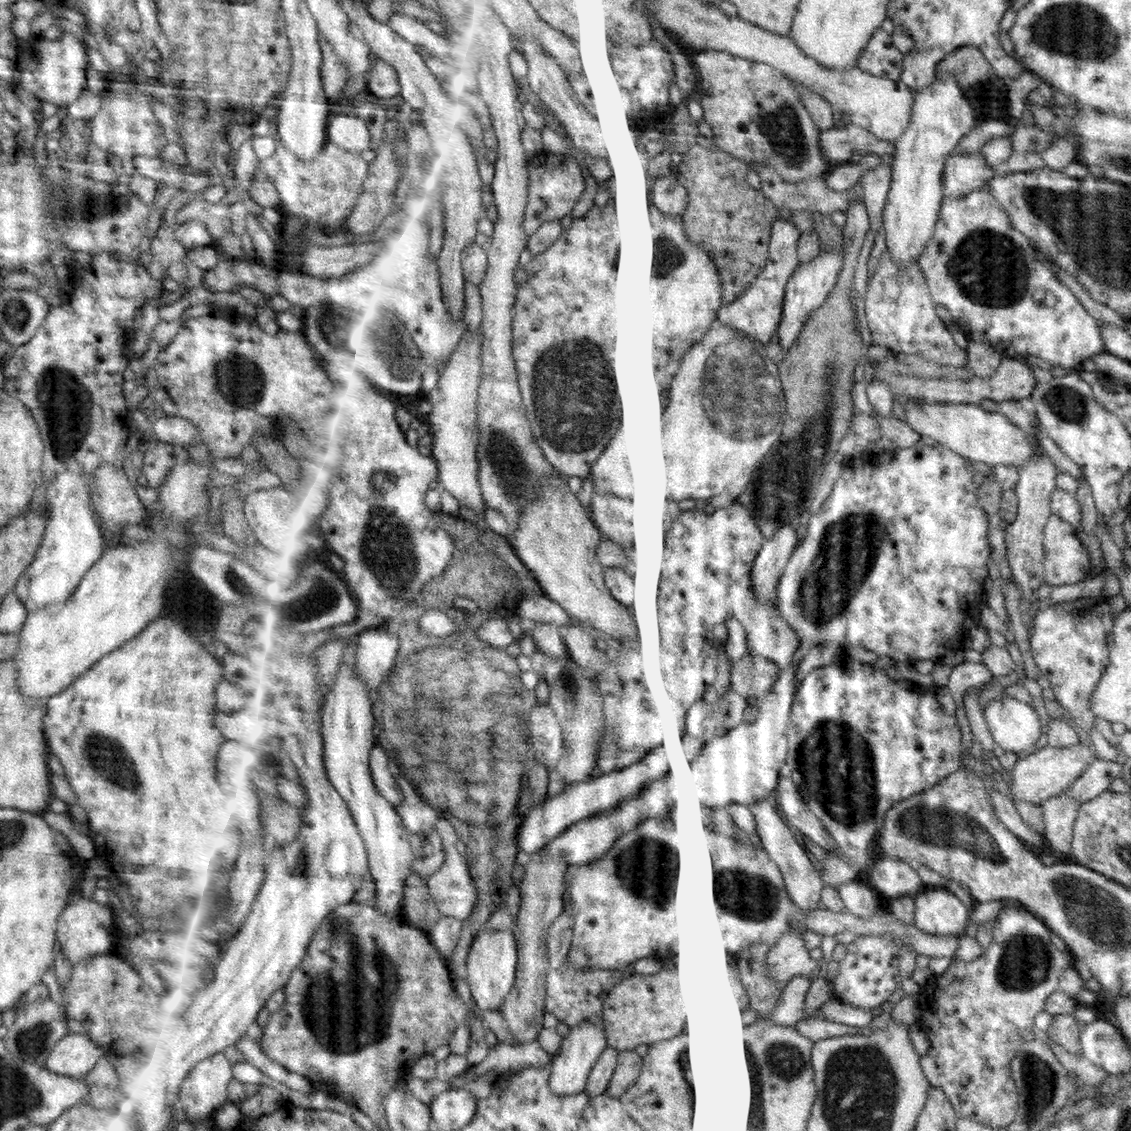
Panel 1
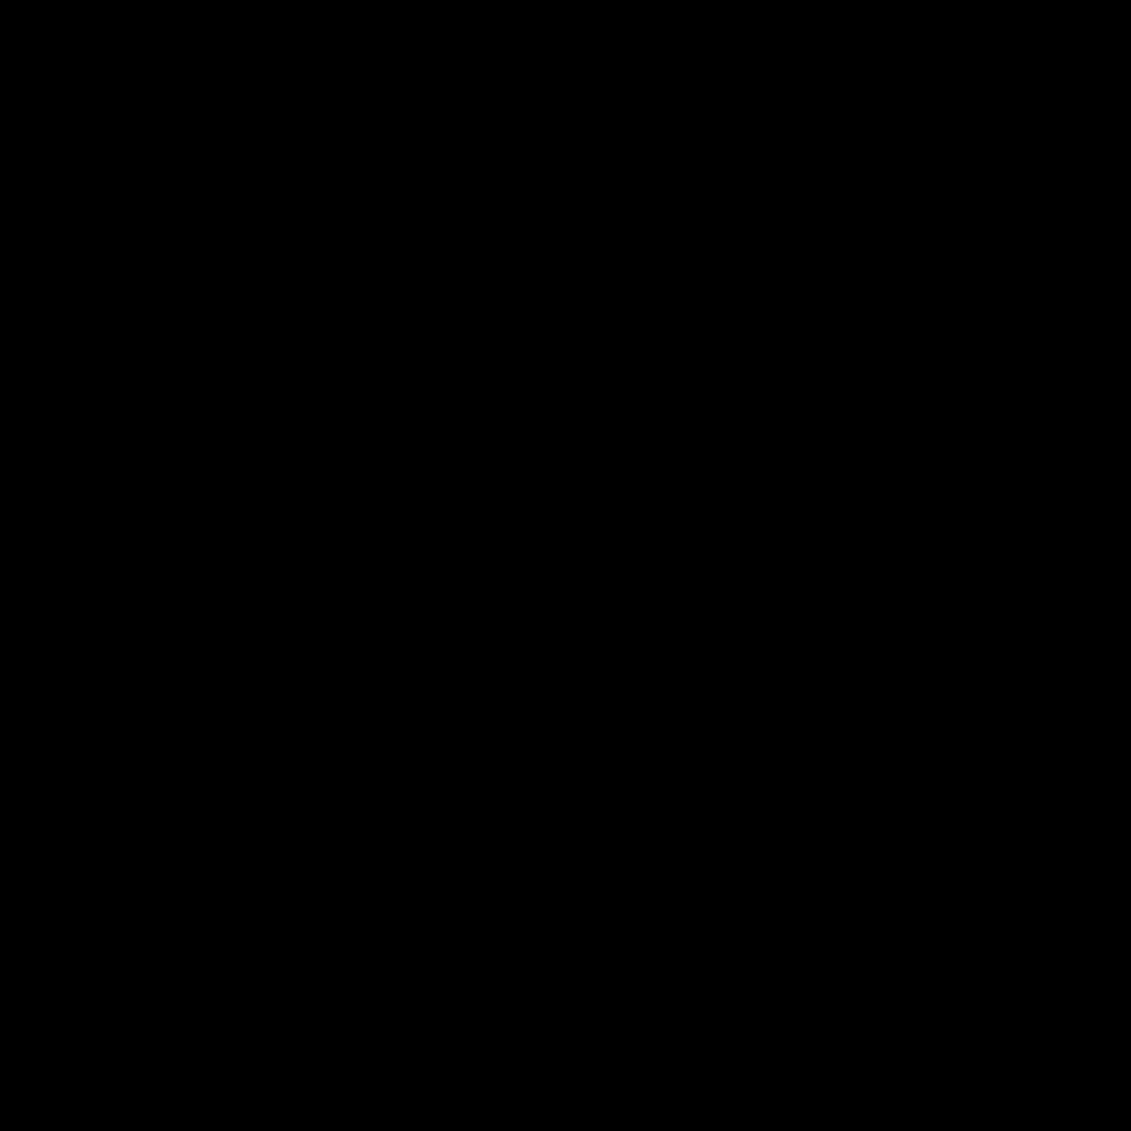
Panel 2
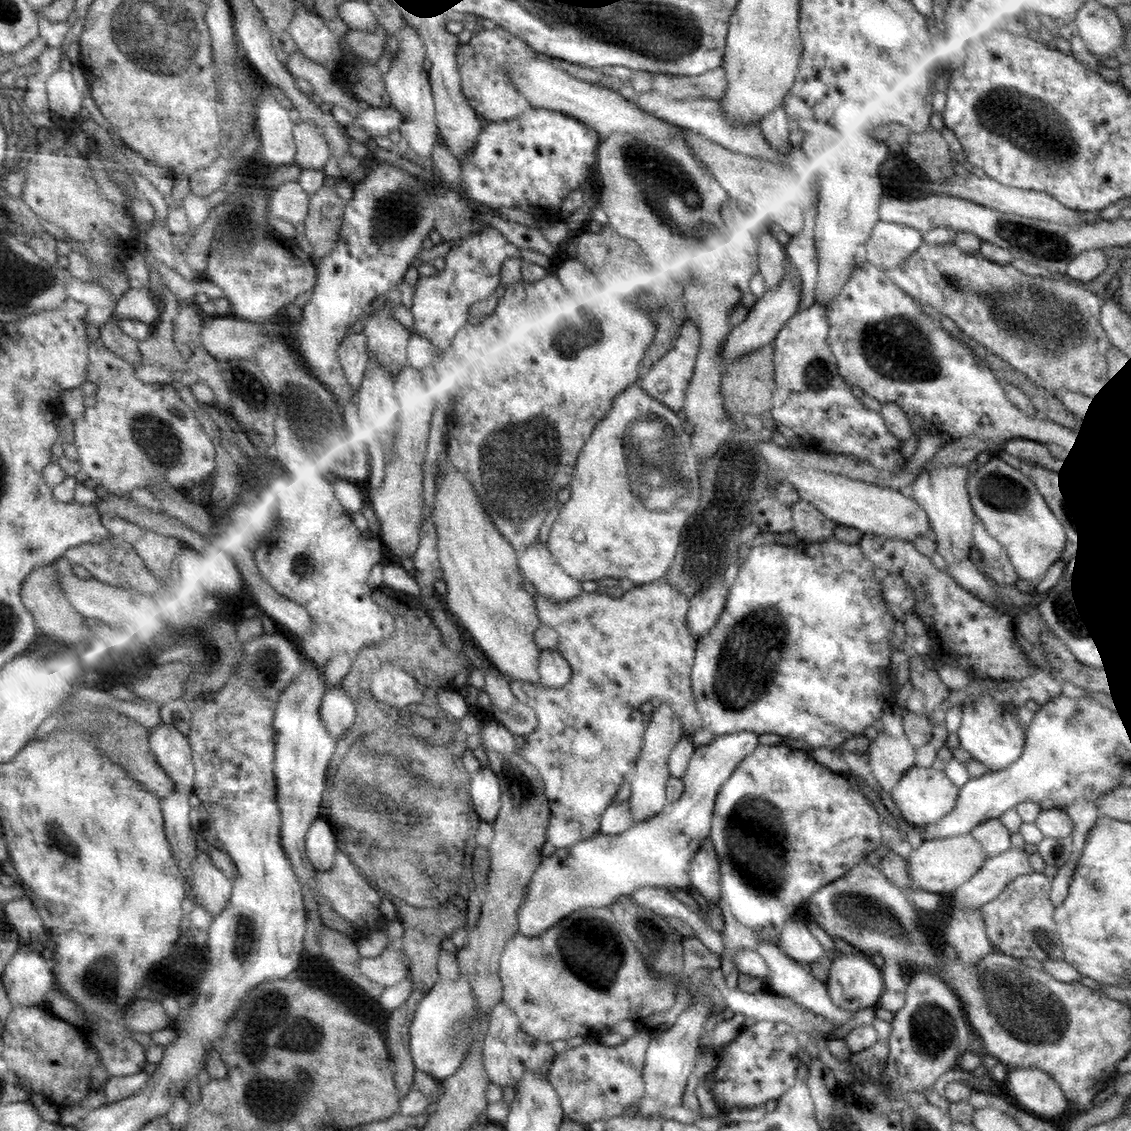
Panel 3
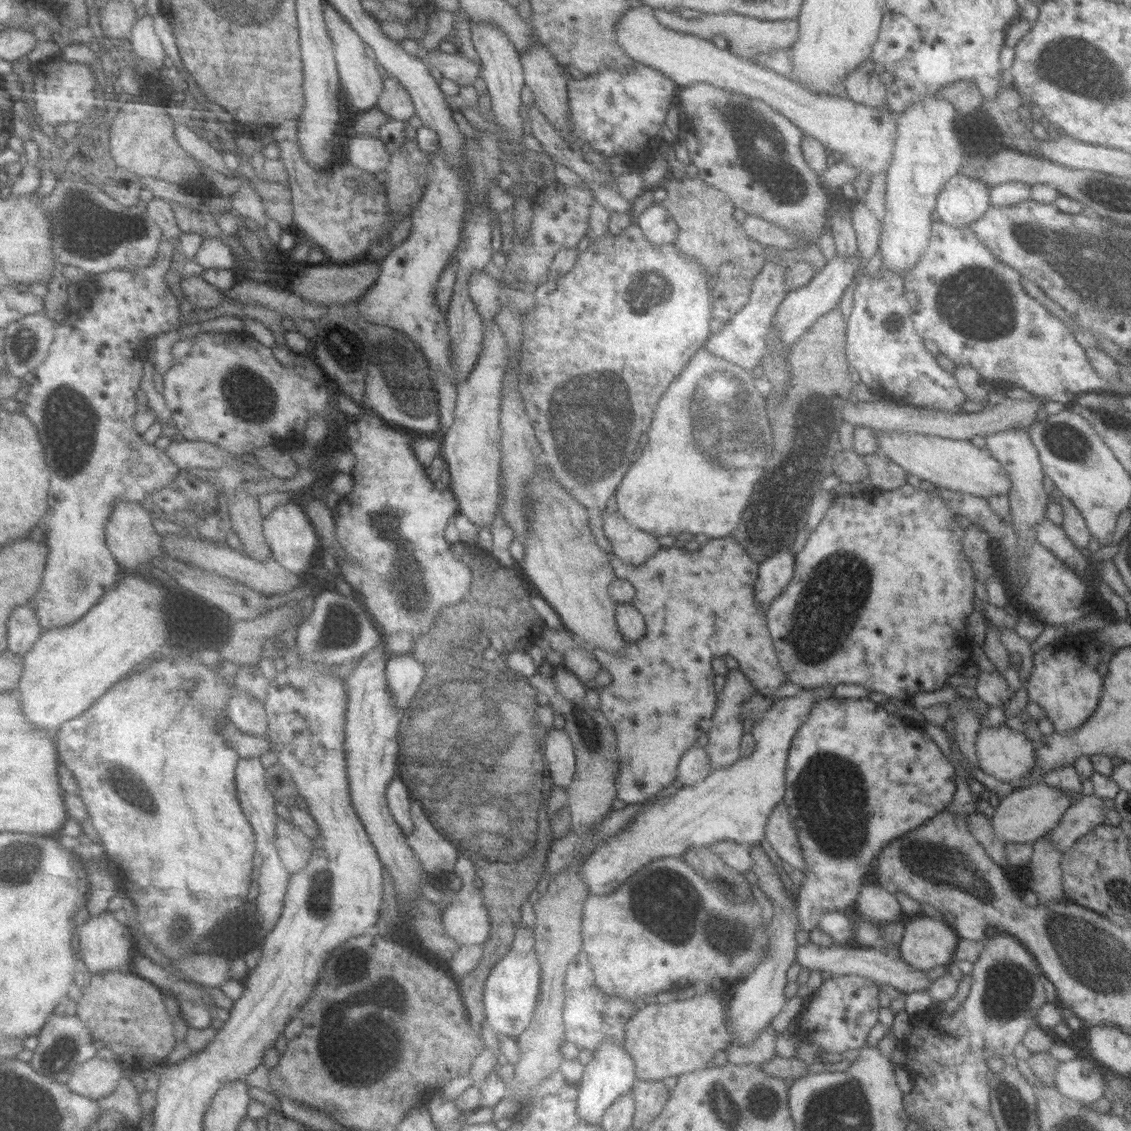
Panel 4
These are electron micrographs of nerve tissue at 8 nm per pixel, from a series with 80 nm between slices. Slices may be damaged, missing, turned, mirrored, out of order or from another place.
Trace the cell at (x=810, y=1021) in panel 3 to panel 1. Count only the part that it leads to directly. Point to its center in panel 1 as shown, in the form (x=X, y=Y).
(x=656, y=893)

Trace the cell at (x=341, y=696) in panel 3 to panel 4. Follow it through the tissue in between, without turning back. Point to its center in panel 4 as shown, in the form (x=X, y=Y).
(x=404, y=675)

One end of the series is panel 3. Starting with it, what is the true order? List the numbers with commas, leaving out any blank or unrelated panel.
3, 4, 1

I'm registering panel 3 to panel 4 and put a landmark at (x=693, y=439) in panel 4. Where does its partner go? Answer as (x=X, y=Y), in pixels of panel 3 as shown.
(x=620, y=484)

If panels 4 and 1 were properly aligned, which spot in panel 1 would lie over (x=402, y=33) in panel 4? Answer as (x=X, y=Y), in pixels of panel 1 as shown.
(x=389, y=12)

